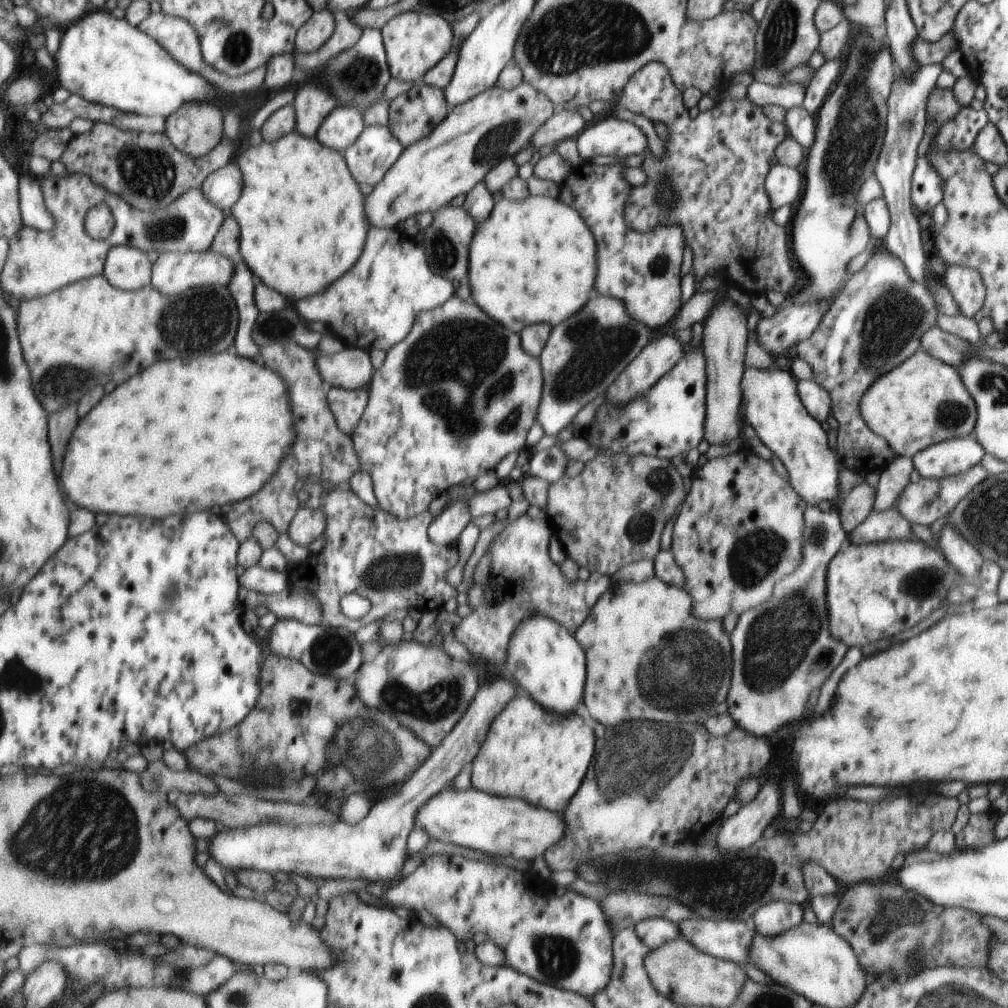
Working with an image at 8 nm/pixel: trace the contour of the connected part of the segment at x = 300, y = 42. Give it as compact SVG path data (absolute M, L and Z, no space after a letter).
M329 8L315 11L312 18L302 27L297 40L297 51L303 54L318 52L336 34L336 15Z

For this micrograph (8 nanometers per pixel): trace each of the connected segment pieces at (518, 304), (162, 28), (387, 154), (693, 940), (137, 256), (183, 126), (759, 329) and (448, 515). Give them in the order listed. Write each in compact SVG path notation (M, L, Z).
M528 195L524 200L502 198L494 204L490 216L475 226L469 246L470 299L492 320L519 333L533 324L557 324L574 316L590 302L596 280L596 240L582 216L559 198Z
M164 11L152 13L139 26L144 32L160 41L184 68L191 68L196 74L204 74L206 78L212 78L224 92L232 92L234 78L224 76L216 68L210 66L204 58L200 34L186 18L168 16Z
M364 125L358 142L344 152L356 180L373 187L386 178L400 154L402 144L389 125Z
M704 916L686 918L678 924L680 934L700 952L736 964L750 962L750 948L754 940L752 928L744 921L720 920Z
M132 245L113 248L105 265L105 275L112 286L130 292L153 284L155 256Z
M210 102L184 104L167 119L166 133L190 156L206 156L224 140L225 112Z
M824 298L812 304L792 302L772 317L762 317L754 329L759 346L774 358L784 354L814 334L834 301L835 298Z
M465 499L452 501L440 516L431 522L428 534L431 540L440 546L455 546L460 533L472 520Z

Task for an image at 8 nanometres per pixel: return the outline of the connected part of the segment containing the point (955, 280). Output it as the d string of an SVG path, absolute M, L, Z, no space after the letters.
M947 266L941 278L959 308L959 314L973 319L986 302L986 285L978 270L964 266Z

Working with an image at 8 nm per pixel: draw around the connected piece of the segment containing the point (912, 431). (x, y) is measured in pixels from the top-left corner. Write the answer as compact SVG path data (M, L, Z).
M923 348L880 376L863 396L860 408L863 419L888 441L898 458L912 458L931 445L972 435L978 418L975 400L960 373Z

